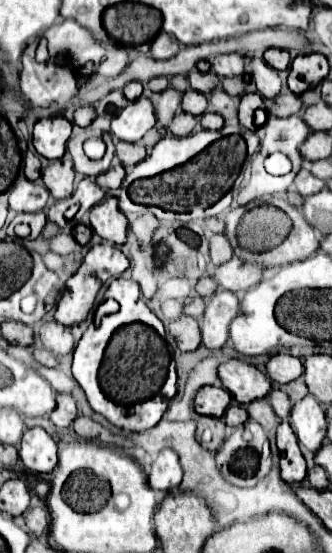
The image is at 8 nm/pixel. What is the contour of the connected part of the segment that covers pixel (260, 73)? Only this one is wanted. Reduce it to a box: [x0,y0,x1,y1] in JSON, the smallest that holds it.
[251,59,281,99]

